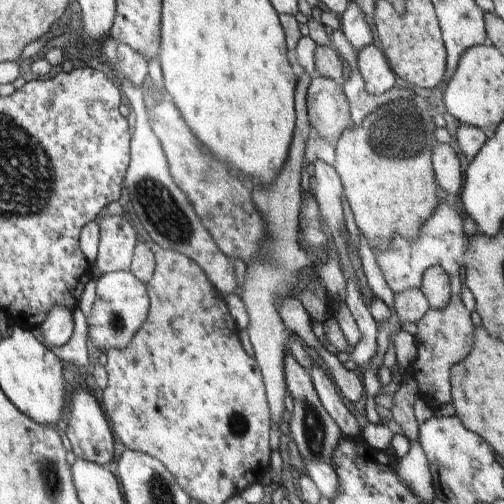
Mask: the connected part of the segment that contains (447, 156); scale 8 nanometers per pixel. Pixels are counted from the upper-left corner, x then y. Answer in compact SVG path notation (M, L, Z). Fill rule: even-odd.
M435 144L431 150L431 168L437 186L451 198L461 194L461 166L449 144Z

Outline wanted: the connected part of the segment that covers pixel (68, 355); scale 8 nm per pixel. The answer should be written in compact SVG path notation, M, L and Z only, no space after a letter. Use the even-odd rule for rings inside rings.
M79 308L73 310L73 334L67 340L67 344L63 346L53 346L49 348L49 352L53 352L55 356L59 356L59 360L63 360L63 364L71 364L77 368L79 376L85 374L87 368L87 320L83 316L83 312Z

